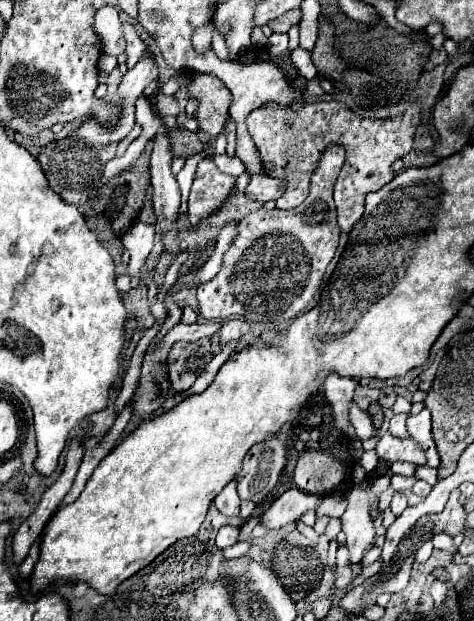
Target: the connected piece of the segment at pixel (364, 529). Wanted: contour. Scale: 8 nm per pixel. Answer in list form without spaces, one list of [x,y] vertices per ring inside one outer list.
[[[378,477],[370,489],[354,487],[348,491],[348,509],[342,515],[342,531],[346,533],[350,563],[360,563],[364,551],[374,543],[374,525],[370,519],[370,509],[376,505],[380,493],[390,485],[388,477]]]

